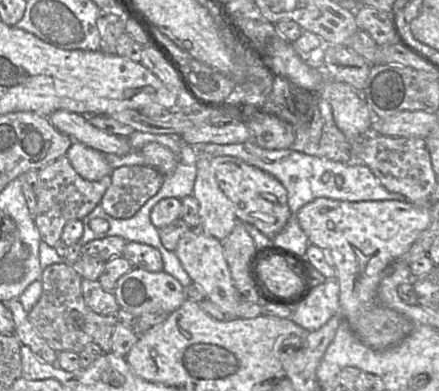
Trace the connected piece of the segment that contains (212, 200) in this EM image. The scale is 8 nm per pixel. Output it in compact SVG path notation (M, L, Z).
M199 154L192 196L199 203L199 228L220 241L239 222L229 199L219 188L212 167L212 155Z

